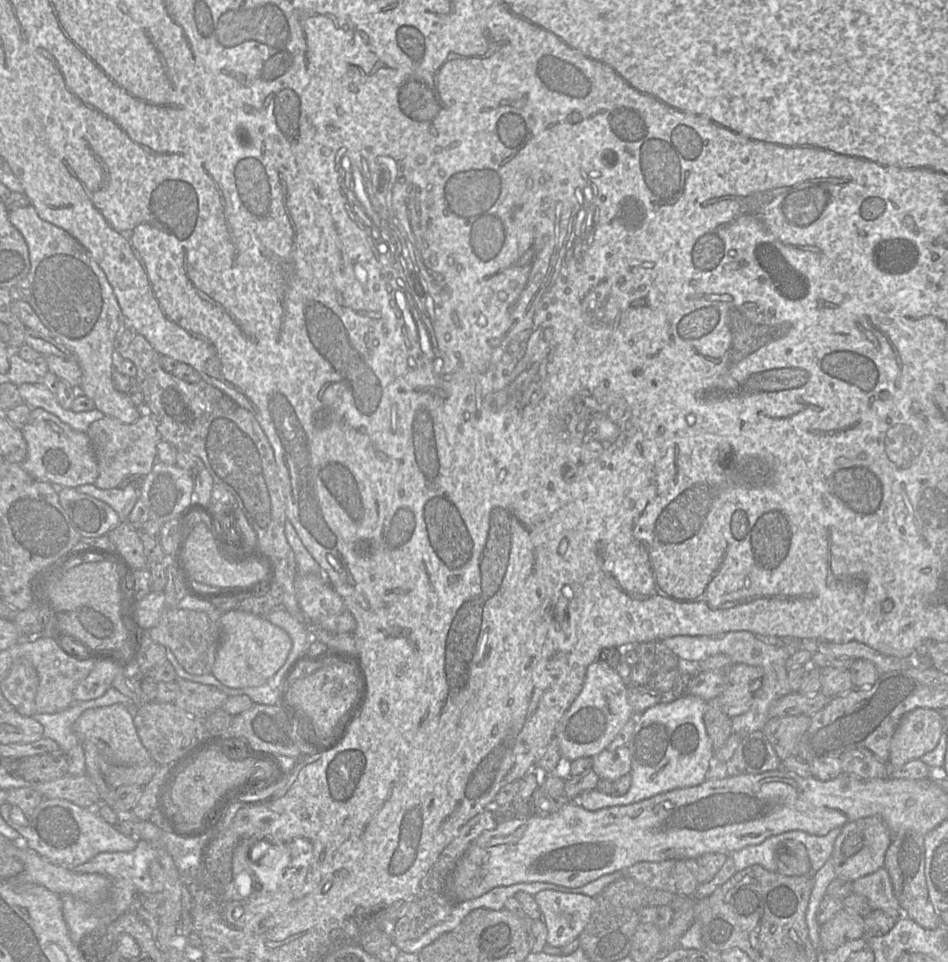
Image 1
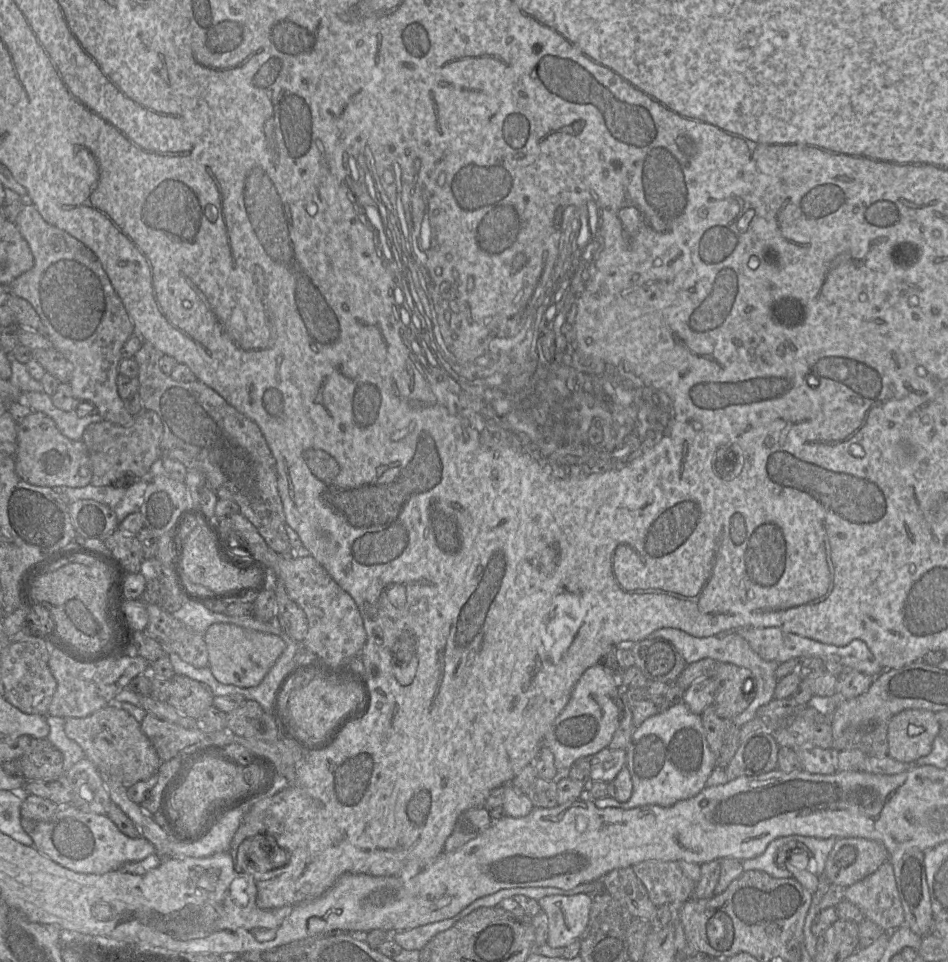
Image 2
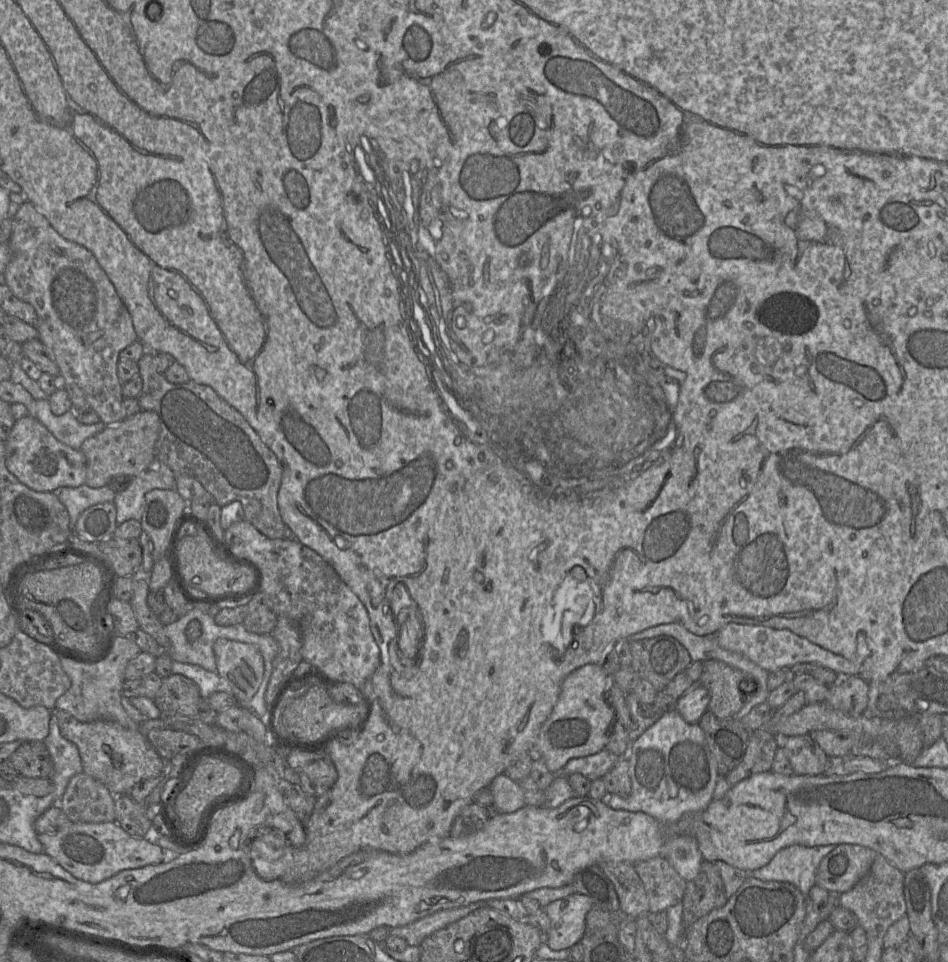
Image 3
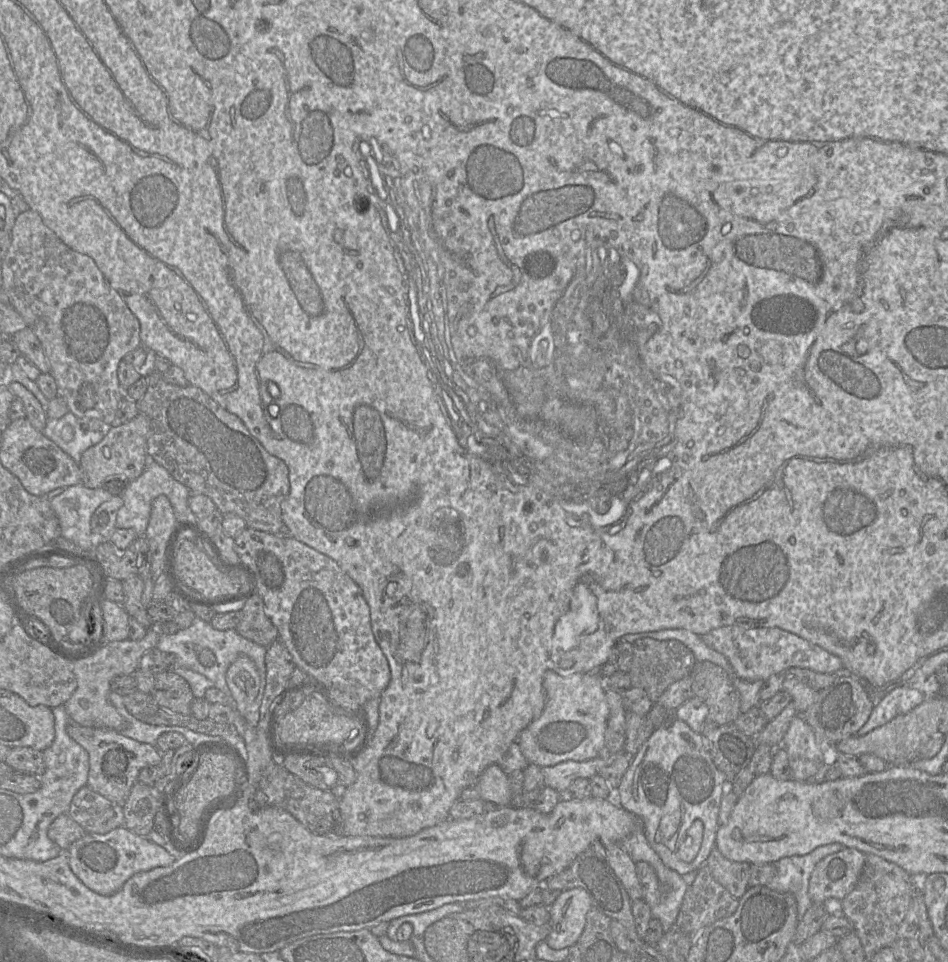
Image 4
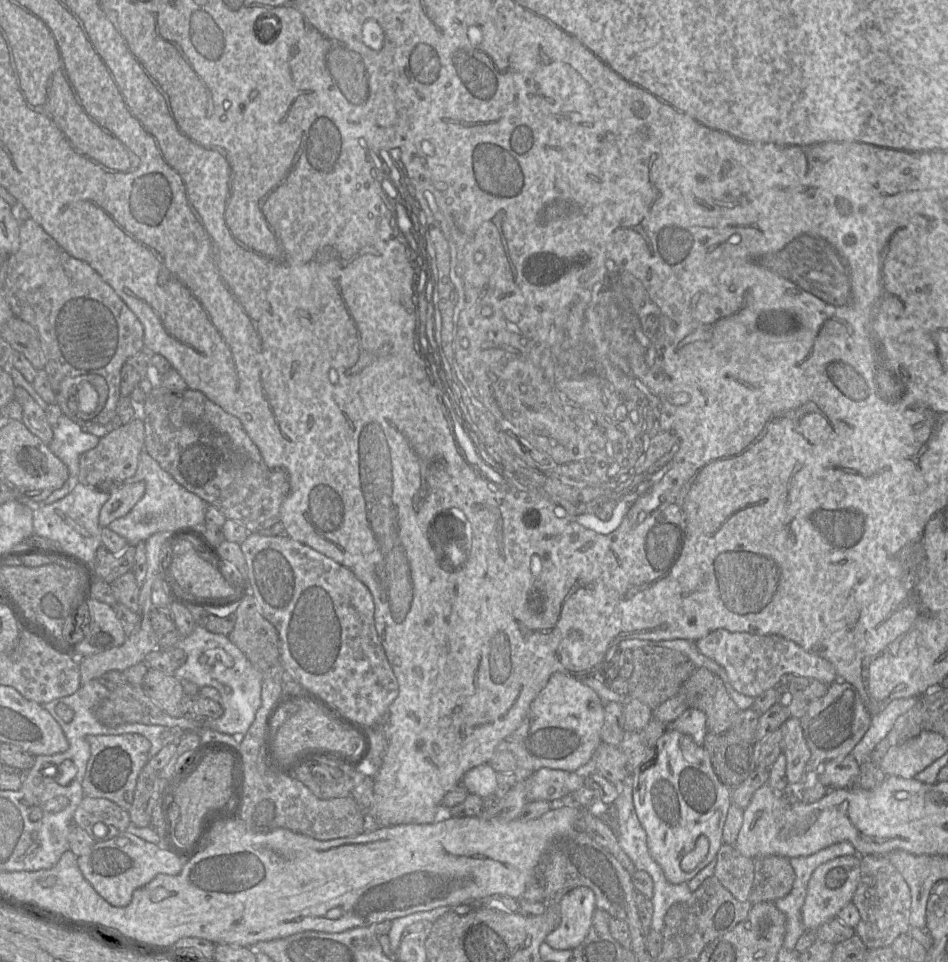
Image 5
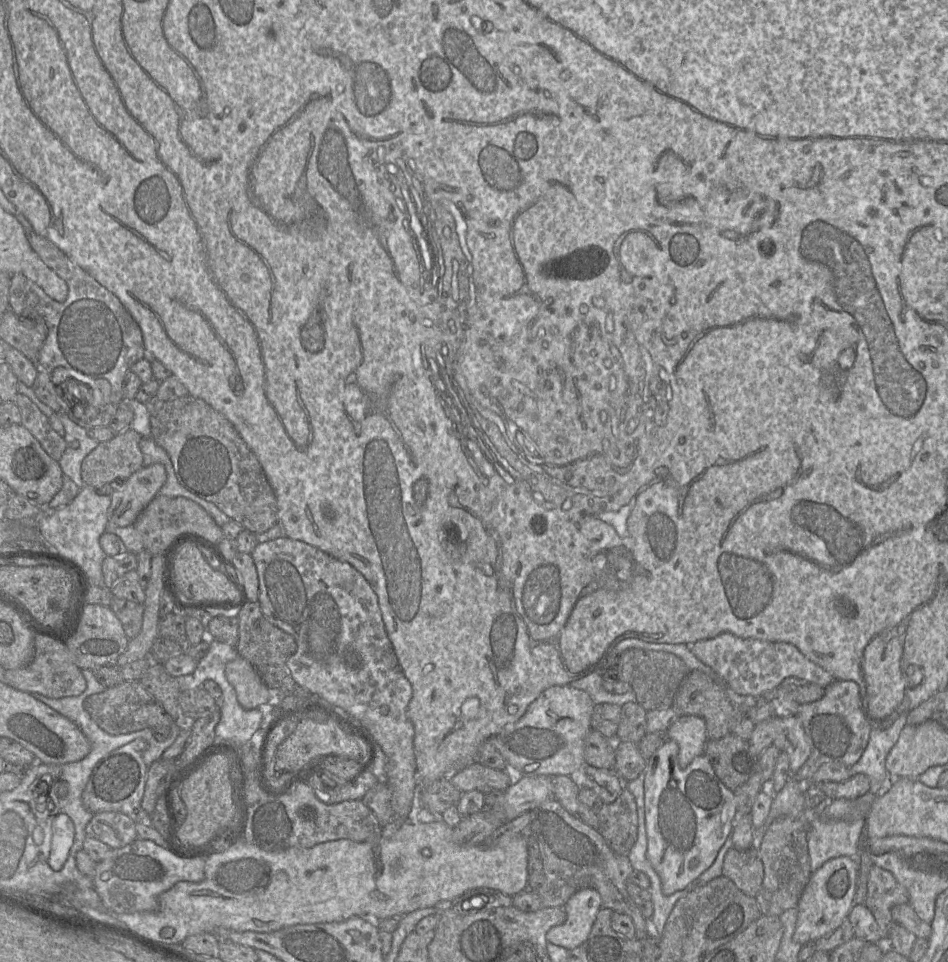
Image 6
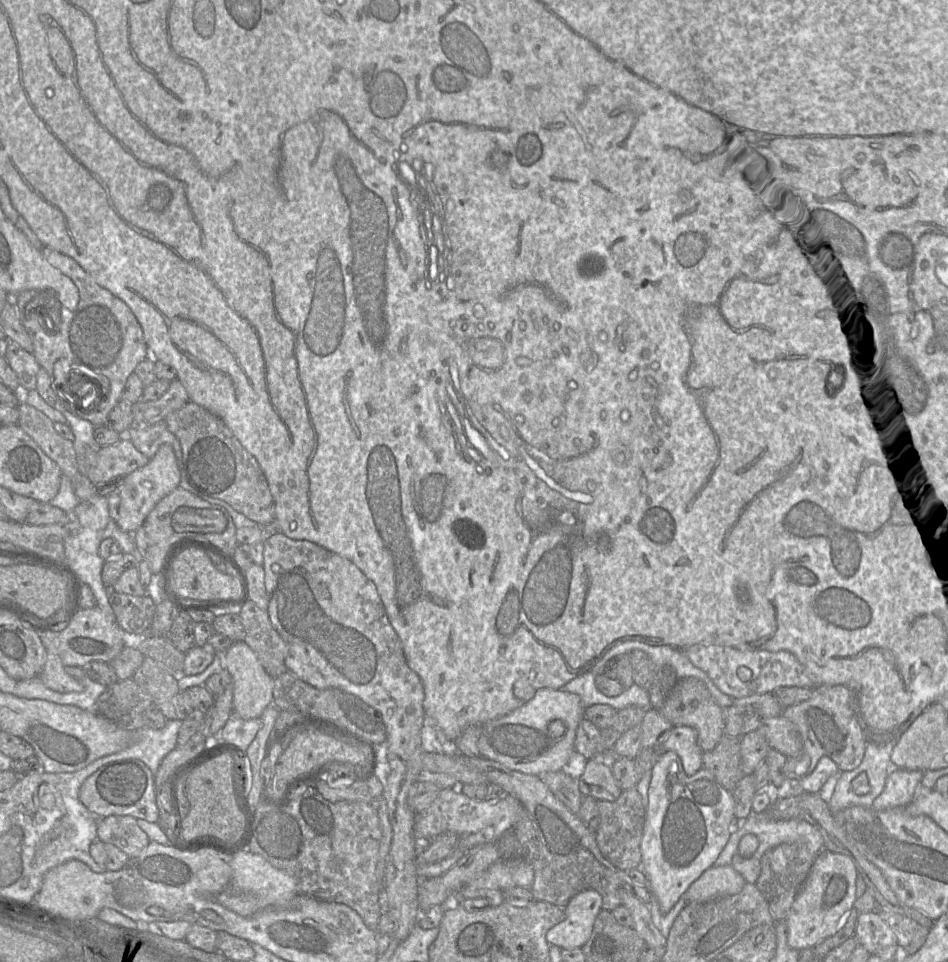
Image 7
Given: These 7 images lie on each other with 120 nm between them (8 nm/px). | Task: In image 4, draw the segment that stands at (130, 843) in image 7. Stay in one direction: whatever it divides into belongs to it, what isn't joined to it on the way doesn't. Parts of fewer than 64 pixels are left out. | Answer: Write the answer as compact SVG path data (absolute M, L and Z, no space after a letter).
M88 785L74 795L67 814L87 833L106 834L125 823L123 807L91 790Z

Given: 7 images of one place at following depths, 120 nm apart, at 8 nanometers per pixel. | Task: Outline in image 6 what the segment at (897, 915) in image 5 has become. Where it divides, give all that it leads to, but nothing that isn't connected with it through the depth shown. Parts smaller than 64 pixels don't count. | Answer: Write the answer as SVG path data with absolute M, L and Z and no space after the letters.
M873 865L869 871L867 894L864 905L873 914L885 945L891 926L894 924L891 909L899 904L908 904L909 893L893 874Z

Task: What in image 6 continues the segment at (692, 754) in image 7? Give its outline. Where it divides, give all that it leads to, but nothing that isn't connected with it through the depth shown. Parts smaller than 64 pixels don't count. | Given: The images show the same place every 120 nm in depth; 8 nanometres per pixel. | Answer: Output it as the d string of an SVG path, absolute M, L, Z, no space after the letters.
M695 715L681 716L667 729L667 737L678 744L678 763L681 768L686 768L694 758L704 754L708 740L705 720Z

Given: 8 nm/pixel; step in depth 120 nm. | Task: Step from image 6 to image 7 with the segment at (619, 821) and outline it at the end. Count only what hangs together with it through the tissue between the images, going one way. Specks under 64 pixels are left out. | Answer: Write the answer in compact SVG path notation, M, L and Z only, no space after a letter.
M636 788L622 791L614 802L597 800L600 813L600 824L595 833L597 845L605 858L617 869L629 871L641 863L641 840L646 811L642 798Z

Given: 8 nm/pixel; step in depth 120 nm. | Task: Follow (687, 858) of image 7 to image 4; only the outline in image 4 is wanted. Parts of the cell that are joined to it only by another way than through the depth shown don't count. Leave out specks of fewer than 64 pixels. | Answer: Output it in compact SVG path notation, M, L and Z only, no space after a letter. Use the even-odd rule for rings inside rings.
M674 719L655 729L631 758L617 793L620 807L641 820L649 845L663 864L685 875L706 865L715 848L721 798L727 789L728 784L714 765L702 734L694 732L684 721ZM695 820L703 823L703 840L695 859L687 863L678 858L678 851Z

